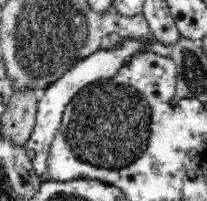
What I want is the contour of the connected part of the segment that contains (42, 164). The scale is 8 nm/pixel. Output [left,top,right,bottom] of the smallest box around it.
[24,39,145,179]

